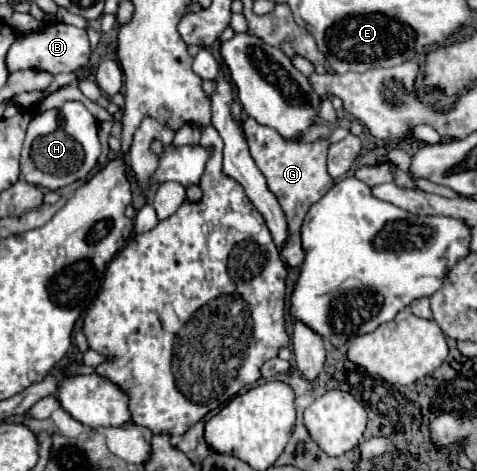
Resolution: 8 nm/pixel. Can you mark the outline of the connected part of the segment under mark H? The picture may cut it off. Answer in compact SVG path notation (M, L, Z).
M65 102L63 108L53 108L35 114L21 152L21 178L29 184L43 186L47 190L59 190L77 180L85 180L97 166L101 144L97 136L97 120L81 102Z

